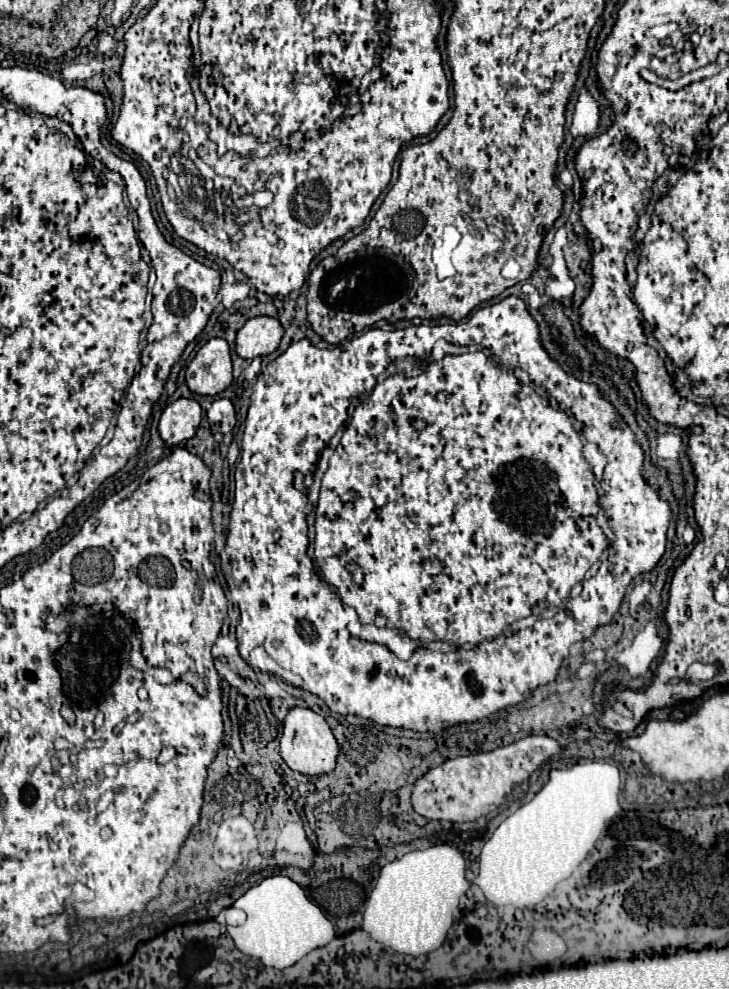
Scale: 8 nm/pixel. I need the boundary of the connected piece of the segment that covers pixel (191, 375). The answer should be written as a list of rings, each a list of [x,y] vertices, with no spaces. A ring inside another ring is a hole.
[[[209,339],[193,357],[185,371],[185,383],[191,393],[219,395],[231,383],[231,357],[225,339]]]

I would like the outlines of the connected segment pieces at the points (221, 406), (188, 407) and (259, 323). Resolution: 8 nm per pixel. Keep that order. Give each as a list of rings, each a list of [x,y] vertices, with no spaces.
[[[215,399],[211,409],[207,411],[207,419],[211,425],[211,431],[215,433],[229,433],[235,425],[235,409],[229,399]]]
[[[177,399],[165,407],[159,421],[159,435],[169,445],[175,447],[183,441],[195,437],[201,423],[201,407],[195,399]]]
[[[253,317],[237,333],[235,351],[243,359],[271,355],[283,337],[283,327],[273,317]]]

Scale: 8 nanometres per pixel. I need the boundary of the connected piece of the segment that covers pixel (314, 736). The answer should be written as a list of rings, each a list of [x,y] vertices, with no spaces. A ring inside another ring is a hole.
[[[293,707],[289,709],[285,721],[283,721],[283,735],[281,735],[281,757],[283,761],[293,769],[303,775],[323,775],[335,769],[335,759],[337,759],[339,747],[337,741],[327,725],[327,721],[317,715],[311,709],[303,707]]]

